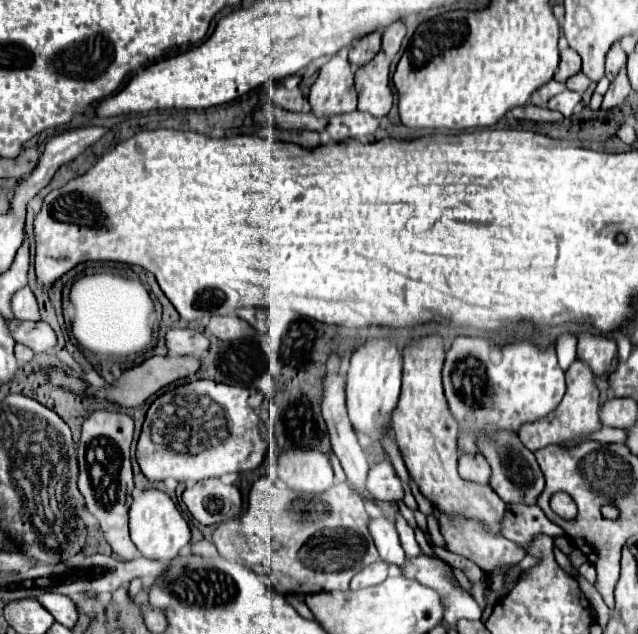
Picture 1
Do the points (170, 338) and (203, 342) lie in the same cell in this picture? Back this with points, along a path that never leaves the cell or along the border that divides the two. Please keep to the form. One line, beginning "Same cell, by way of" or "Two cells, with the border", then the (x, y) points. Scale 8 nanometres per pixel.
Same cell, by way of (186, 345)

